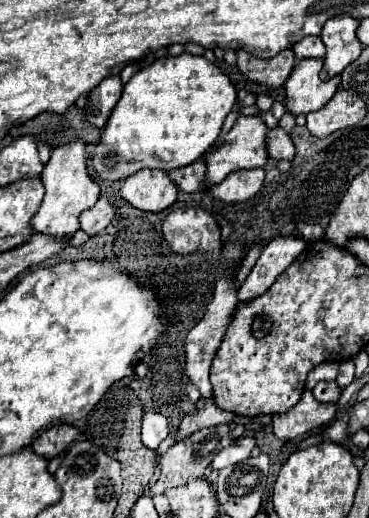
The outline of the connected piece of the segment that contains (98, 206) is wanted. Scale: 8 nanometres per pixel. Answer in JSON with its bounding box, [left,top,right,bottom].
[80,198,114,236]

